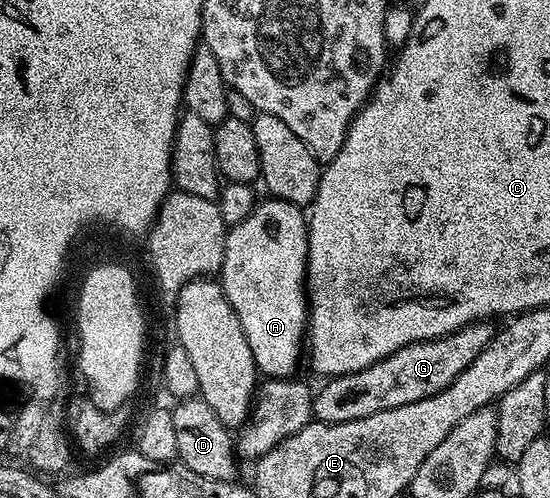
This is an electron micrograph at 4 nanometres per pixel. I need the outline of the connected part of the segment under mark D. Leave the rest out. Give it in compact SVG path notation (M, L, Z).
M201 397L183 398L177 403L178 407L170 410L172 425L176 427L176 448L178 449L177 461L196 472L200 477L220 480L221 482L235 481L239 476L239 455L236 453L236 442L222 421L208 408Z

